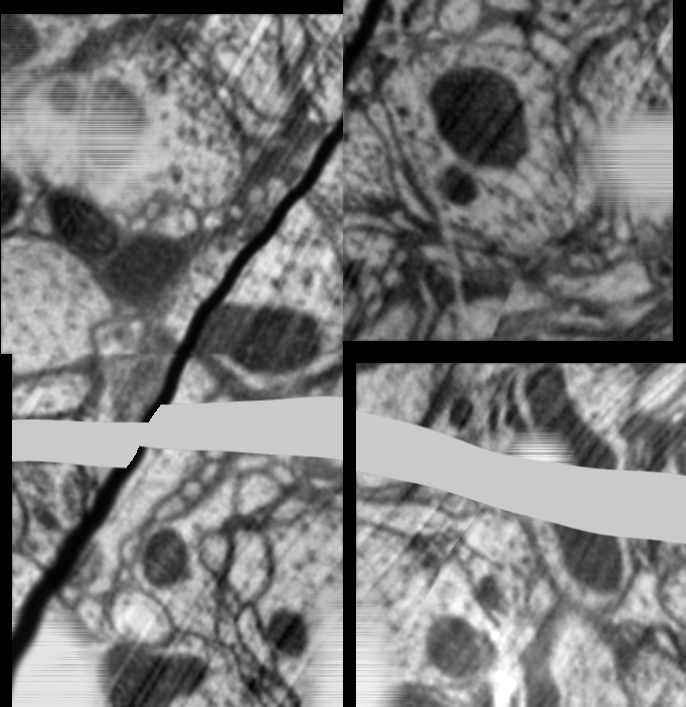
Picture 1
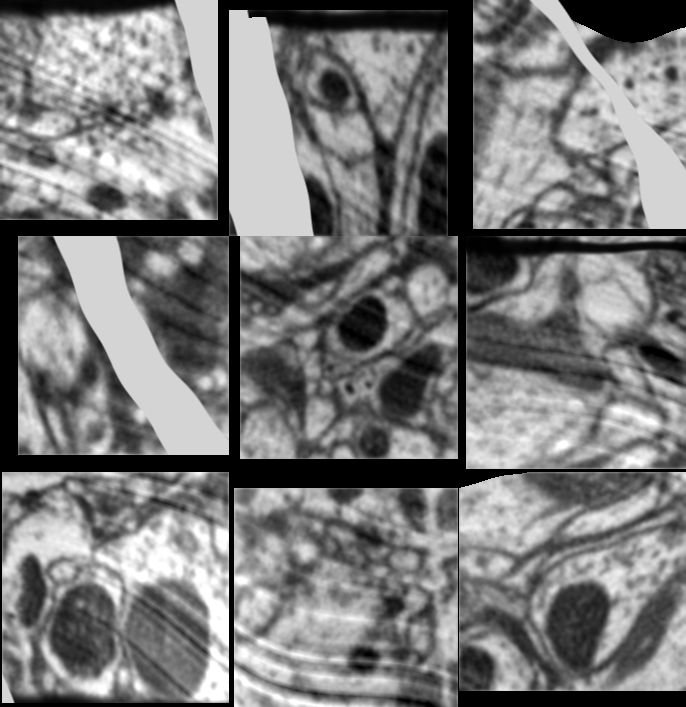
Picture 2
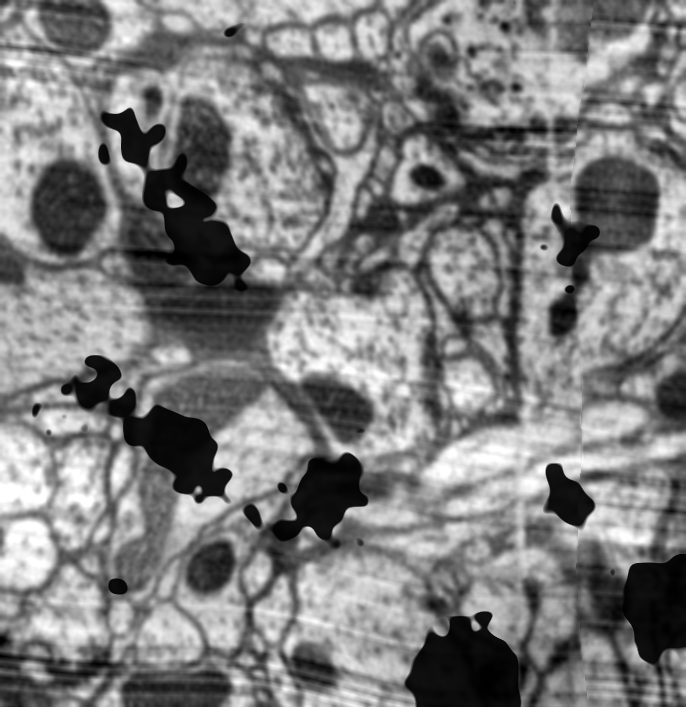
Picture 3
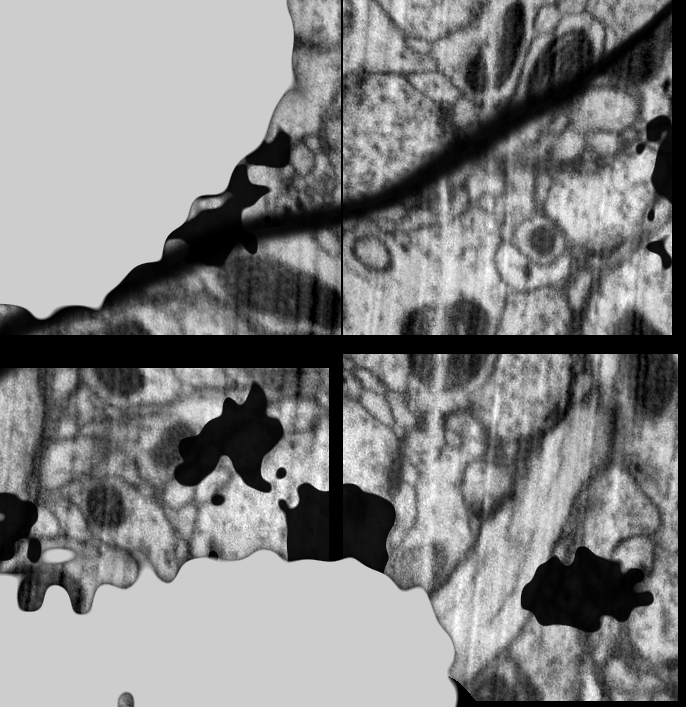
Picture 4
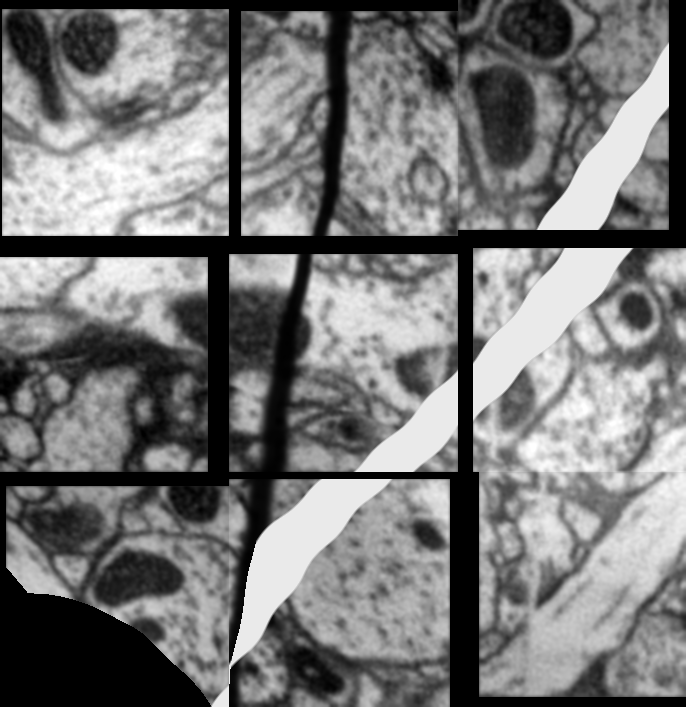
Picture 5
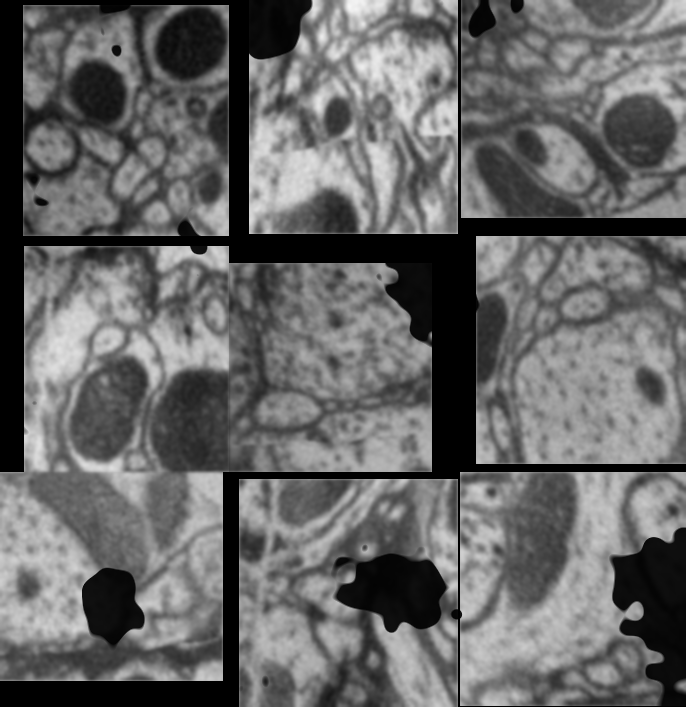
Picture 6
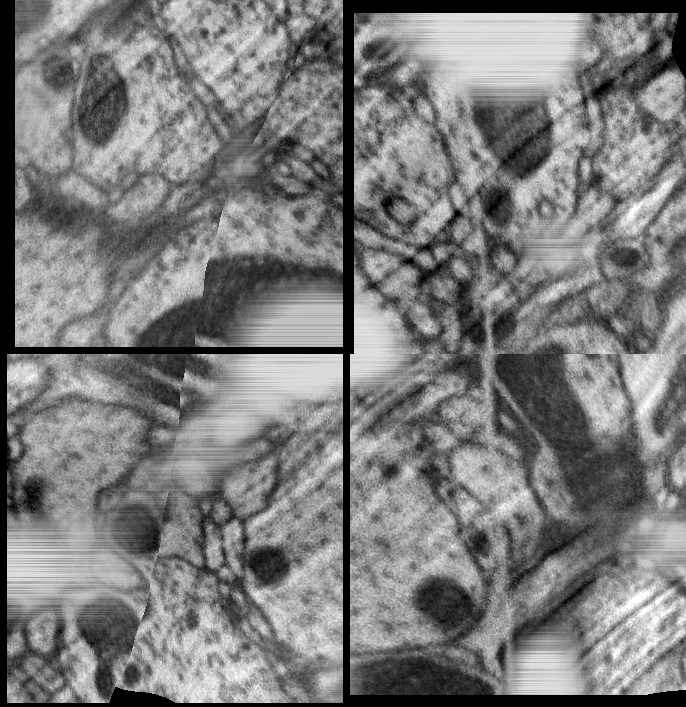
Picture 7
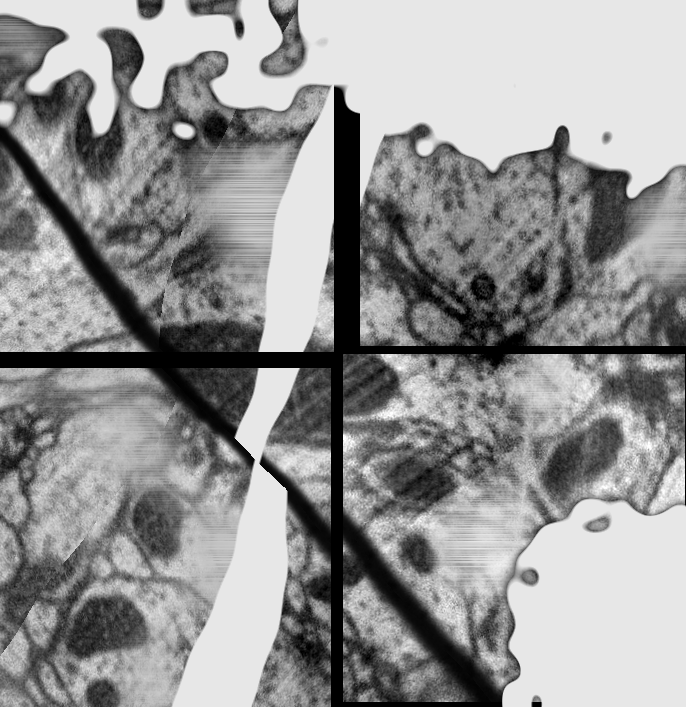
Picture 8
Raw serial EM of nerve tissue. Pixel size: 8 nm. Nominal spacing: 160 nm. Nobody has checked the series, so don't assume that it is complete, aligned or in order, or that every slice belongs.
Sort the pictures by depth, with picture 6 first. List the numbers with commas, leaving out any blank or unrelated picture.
6, 2, 4, 5, 8, 7, 1, 3

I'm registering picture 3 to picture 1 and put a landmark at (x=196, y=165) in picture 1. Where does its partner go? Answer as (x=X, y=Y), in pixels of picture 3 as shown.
(x=282, y=212)

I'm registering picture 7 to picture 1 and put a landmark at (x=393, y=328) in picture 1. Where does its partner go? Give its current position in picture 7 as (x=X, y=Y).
(x=419, y=352)

